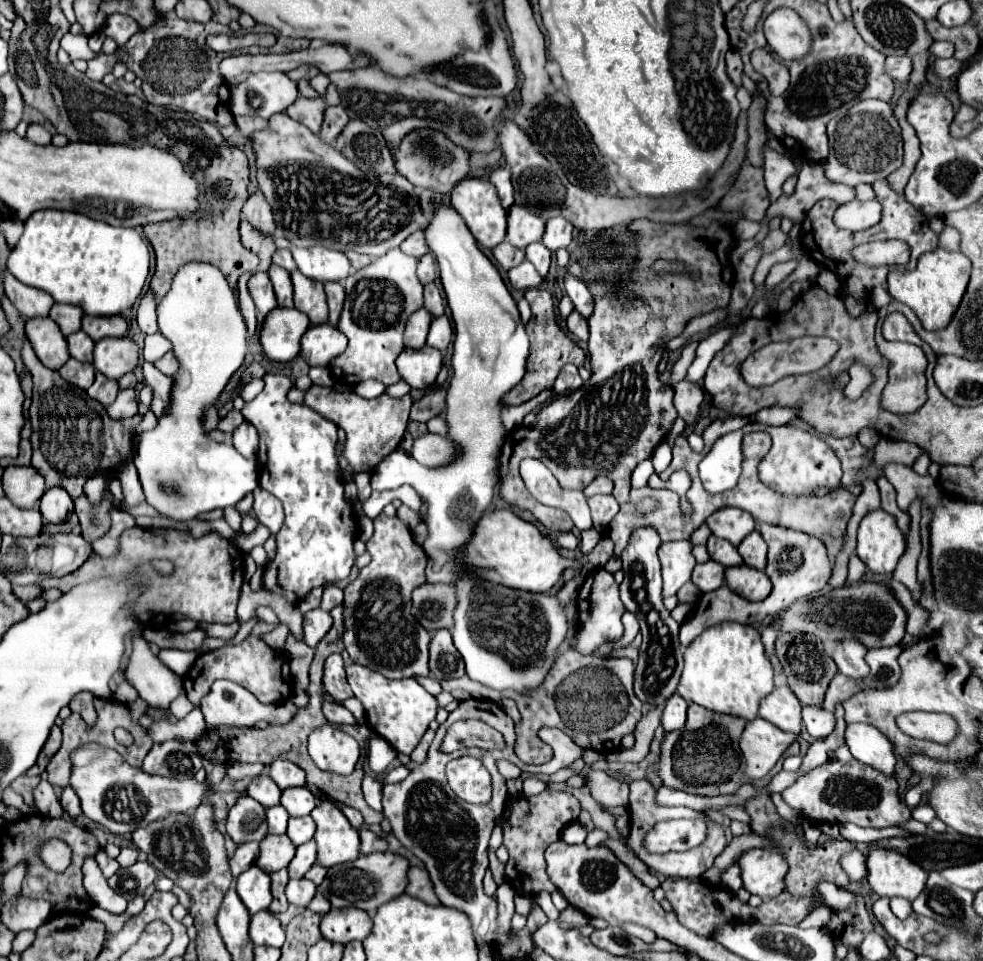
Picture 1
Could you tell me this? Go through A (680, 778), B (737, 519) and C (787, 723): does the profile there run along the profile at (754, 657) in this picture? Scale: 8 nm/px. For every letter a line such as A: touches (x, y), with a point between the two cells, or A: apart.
A: touches (717, 712)
B: apart
C: touches (764, 698)

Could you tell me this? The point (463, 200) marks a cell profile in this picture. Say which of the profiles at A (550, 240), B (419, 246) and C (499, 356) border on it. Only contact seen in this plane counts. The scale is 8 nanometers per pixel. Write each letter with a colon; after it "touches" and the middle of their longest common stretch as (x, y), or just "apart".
A: apart
B: apart
C: touches (465, 223)

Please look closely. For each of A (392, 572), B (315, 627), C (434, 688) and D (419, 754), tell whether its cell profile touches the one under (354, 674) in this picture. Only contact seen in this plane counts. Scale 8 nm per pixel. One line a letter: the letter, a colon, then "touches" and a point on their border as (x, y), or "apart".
A: touches (382, 674)
B: apart
C: touches (424, 688)
D: touches (419, 742)

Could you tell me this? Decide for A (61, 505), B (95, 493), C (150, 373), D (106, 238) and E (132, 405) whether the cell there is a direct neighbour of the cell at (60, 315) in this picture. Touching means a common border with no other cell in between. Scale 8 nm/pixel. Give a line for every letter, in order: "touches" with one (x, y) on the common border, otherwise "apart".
A: apart
B: apart
C: apart
D: touches (71, 304)
E: apart

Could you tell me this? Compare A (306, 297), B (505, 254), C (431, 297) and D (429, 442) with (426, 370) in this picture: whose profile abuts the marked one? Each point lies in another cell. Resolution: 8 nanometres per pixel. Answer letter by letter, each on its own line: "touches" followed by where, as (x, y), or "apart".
A: apart
B: apart
C: apart
D: apart

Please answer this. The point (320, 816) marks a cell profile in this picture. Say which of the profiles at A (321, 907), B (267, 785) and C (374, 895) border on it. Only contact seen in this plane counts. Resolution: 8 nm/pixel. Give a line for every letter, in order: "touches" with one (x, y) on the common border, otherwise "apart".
A: apart
B: apart
C: touches (346, 861)

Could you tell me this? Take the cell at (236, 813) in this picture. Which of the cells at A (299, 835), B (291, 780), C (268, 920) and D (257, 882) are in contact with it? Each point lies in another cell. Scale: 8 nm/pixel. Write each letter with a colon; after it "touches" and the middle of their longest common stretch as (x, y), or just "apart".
A: apart
B: apart
C: apart
D: apart

